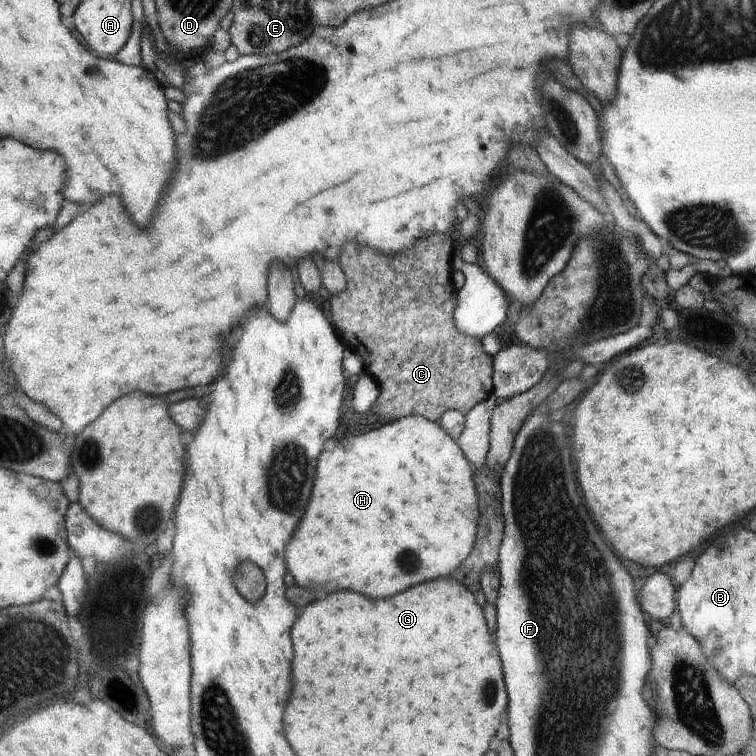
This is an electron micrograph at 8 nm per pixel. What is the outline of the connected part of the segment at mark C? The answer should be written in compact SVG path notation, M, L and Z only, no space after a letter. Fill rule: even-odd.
M437 233L421 239L411 250L393 256L393 260L391 256L361 244L347 244L341 252L341 266L348 287L345 292L332 297L331 320L334 320L341 340L365 357L364 368L381 389L371 411L383 420L396 421L419 415L438 423L447 410L457 409L466 415L493 393L494 355L485 354L481 339L463 334L454 321L458 304L453 264L456 250L451 236Z

